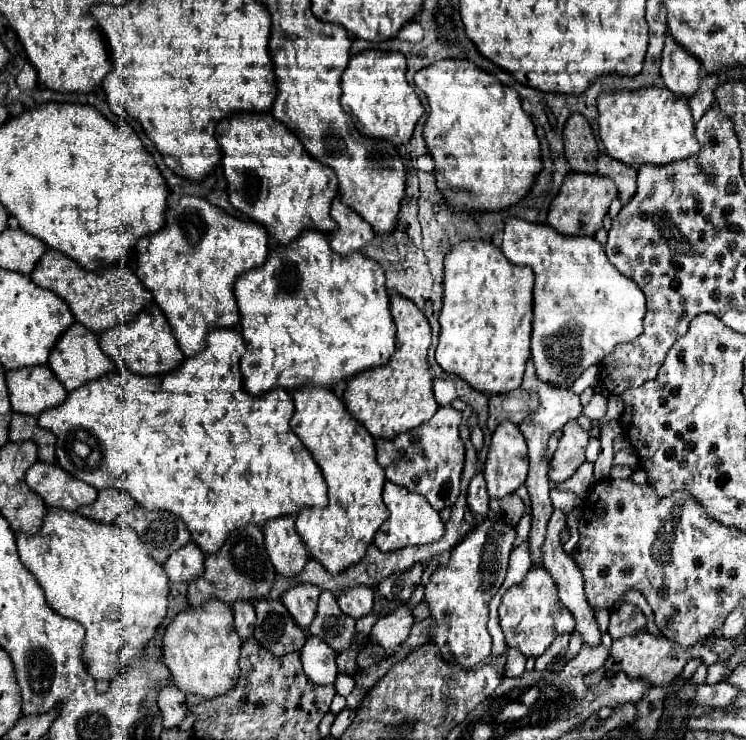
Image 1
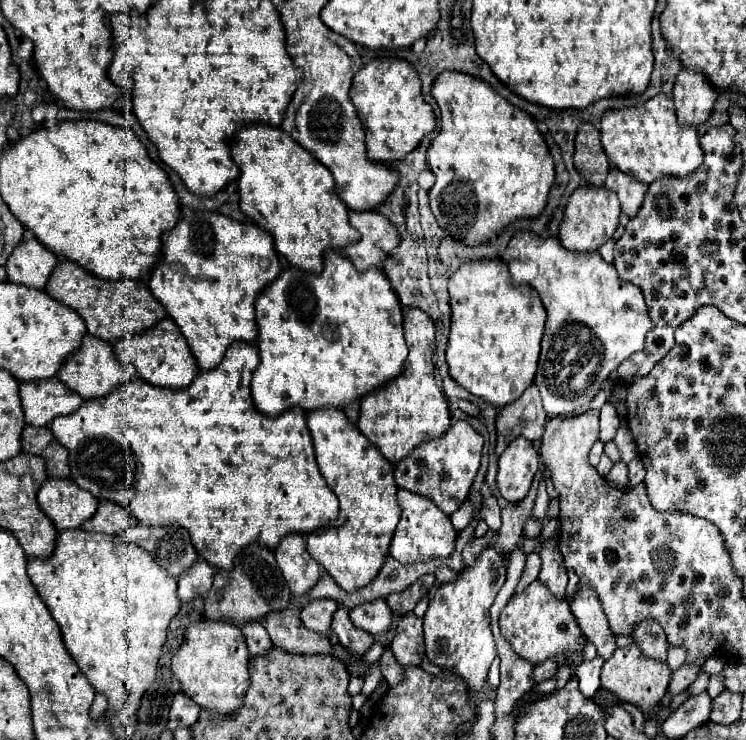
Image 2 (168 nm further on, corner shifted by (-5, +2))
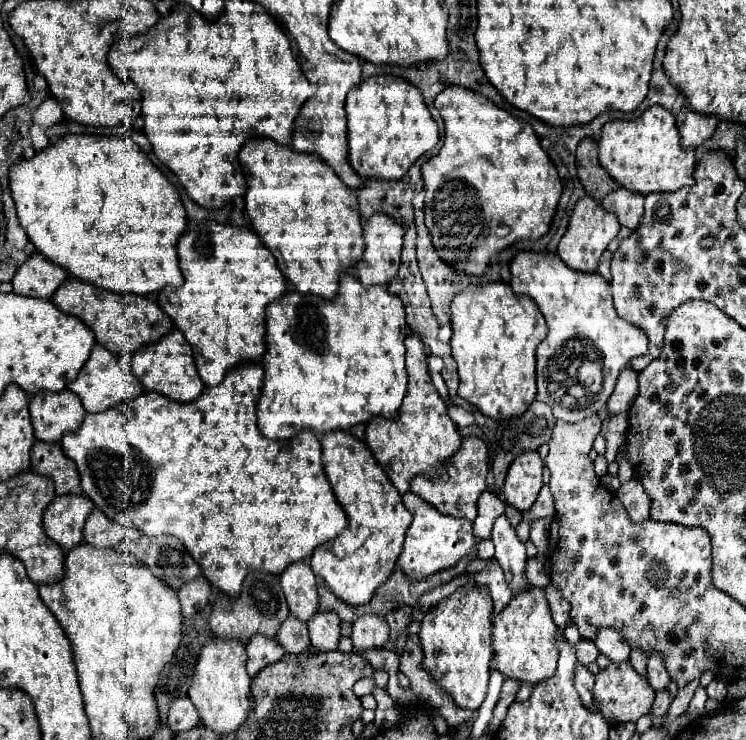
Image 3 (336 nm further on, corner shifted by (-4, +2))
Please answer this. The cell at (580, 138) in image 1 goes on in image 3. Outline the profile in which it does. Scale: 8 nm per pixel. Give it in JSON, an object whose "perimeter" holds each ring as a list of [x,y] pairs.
{"perimeter":[[[582,140],[576,152],[578,178],[588,196],[602,202],[602,198],[618,188],[610,174],[598,162],[598,144],[594,140]]]}

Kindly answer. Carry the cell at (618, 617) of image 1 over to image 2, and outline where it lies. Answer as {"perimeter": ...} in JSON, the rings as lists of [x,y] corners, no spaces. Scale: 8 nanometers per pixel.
{"perimeter":[[[643,620],[639,622],[633,632],[631,632],[635,644],[641,648],[641,652],[645,656],[651,656],[651,658],[659,658],[659,660],[665,660],[667,658],[667,638],[665,638],[665,632],[663,628],[659,626],[657,620]]]}

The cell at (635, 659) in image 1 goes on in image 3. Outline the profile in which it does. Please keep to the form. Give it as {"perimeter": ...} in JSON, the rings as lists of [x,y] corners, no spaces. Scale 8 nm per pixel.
{"perimeter":[[[610,664],[606,670],[600,670],[596,674],[596,684],[594,684],[594,704],[598,712],[610,720],[610,722],[636,722],[640,716],[650,712],[650,706],[654,702],[654,690],[650,684],[638,676],[638,672],[626,664]]]}

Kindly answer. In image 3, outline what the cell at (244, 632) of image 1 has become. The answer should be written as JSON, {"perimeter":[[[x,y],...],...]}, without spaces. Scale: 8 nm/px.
{"perimeter":[[[254,636],[254,640],[250,640],[250,644],[246,644],[246,652],[248,652],[246,670],[252,678],[264,666],[280,660],[286,654],[286,650],[276,640],[266,640],[266,636]]]}

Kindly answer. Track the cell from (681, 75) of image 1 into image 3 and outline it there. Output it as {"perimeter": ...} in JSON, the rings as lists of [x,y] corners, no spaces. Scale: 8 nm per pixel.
{"perimeter":[[[686,106],[682,110],[684,112],[680,112],[676,116],[676,126],[678,126],[678,132],[682,136],[682,146],[686,150],[698,148],[714,134],[714,130],[718,126],[718,118],[690,112]]]}

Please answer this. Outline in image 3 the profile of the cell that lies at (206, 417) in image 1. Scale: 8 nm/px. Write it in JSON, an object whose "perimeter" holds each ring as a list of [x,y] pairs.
{"perimeter":[[[242,364],[238,368],[232,368],[218,386],[204,388],[202,396],[190,404],[174,404],[168,398],[158,396],[158,394],[142,394],[142,396],[134,398],[130,402],[130,408],[122,414],[118,414],[116,408],[110,408],[110,410],[104,410],[98,414],[86,414],[80,430],[76,434],[66,434],[62,438],[62,450],[78,466],[84,494],[106,516],[110,516],[110,520],[124,524],[124,526],[132,526],[146,536],[162,536],[162,534],[176,536],[186,546],[186,550],[192,554],[192,558],[198,562],[198,566],[202,568],[202,574],[210,582],[210,586],[218,588],[222,594],[226,594],[230,598],[238,596],[248,572],[262,570],[268,574],[282,574],[290,564],[300,562],[300,560],[308,560],[312,556],[314,548],[336,538],[348,526],[348,518],[346,518],[342,506],[338,504],[338,500],[332,492],[332,486],[326,478],[324,466],[322,466],[320,438],[310,432],[300,432],[294,440],[274,442],[274,440],[266,440],[266,436],[262,436],[258,432],[256,404],[258,404],[262,386],[264,386],[264,368],[260,364]]]}

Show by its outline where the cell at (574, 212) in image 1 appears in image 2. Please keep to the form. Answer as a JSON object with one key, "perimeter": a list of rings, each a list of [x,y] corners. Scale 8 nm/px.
{"perimeter":[[[579,186],[571,194],[565,206],[565,214],[559,226],[559,240],[569,250],[577,250],[577,252],[599,250],[599,246],[603,246],[613,236],[619,224],[619,214],[621,214],[621,206],[615,192],[607,190],[605,186]]]}

